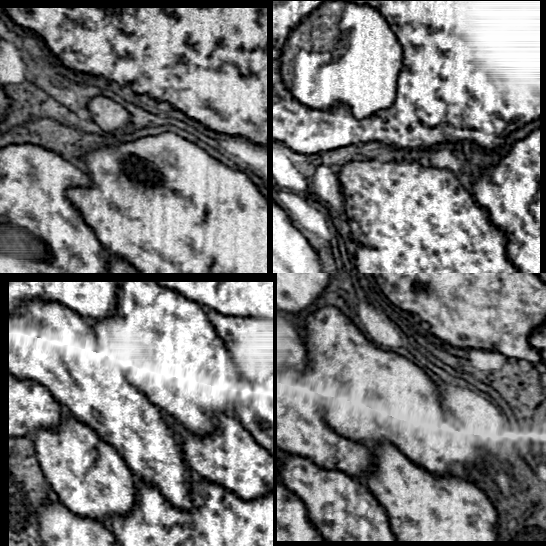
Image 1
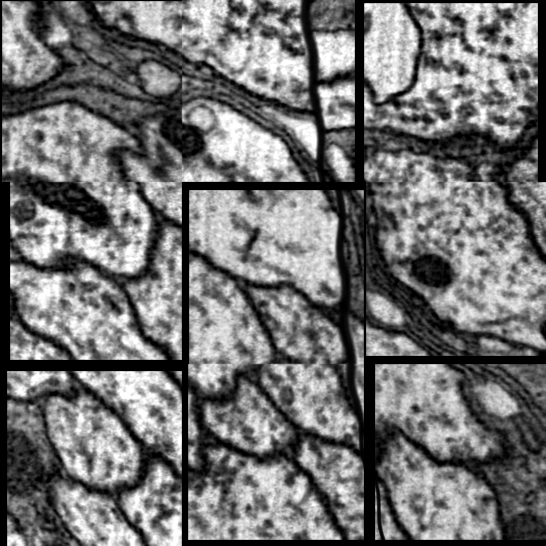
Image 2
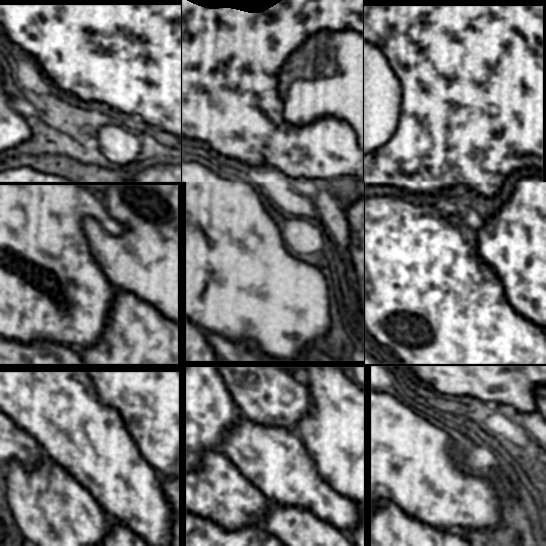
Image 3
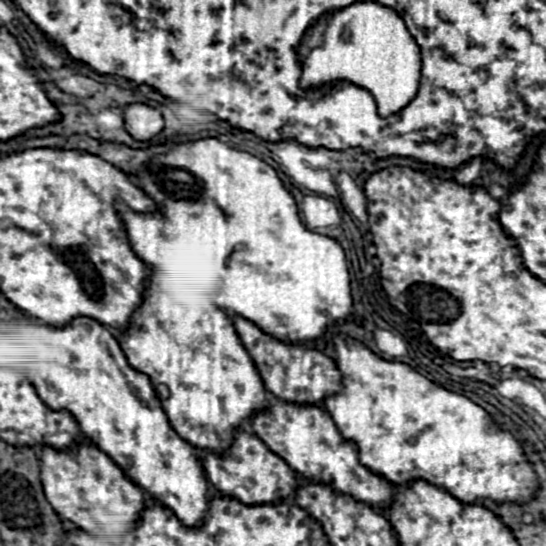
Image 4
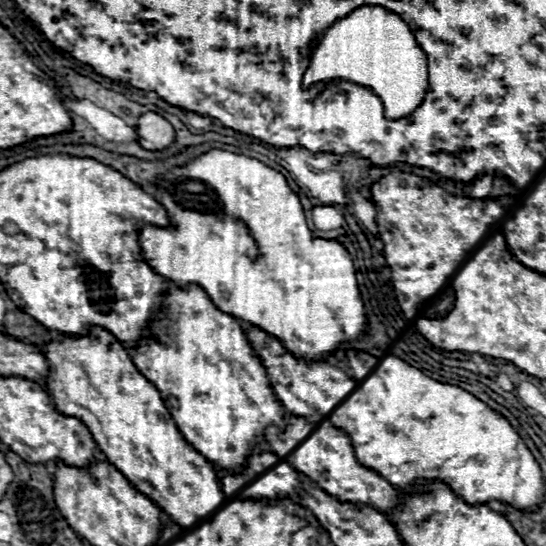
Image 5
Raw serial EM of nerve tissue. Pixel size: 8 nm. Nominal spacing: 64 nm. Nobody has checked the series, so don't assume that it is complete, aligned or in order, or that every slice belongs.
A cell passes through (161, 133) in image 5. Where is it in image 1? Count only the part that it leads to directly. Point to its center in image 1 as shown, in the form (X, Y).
(110, 116)

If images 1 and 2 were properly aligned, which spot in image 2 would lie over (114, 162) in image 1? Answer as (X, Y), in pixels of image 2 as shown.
(153, 122)

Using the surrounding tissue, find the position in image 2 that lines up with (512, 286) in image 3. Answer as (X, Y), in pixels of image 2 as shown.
(540, 231)

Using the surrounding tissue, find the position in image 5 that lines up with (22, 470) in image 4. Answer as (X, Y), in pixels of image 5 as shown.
(29, 477)

